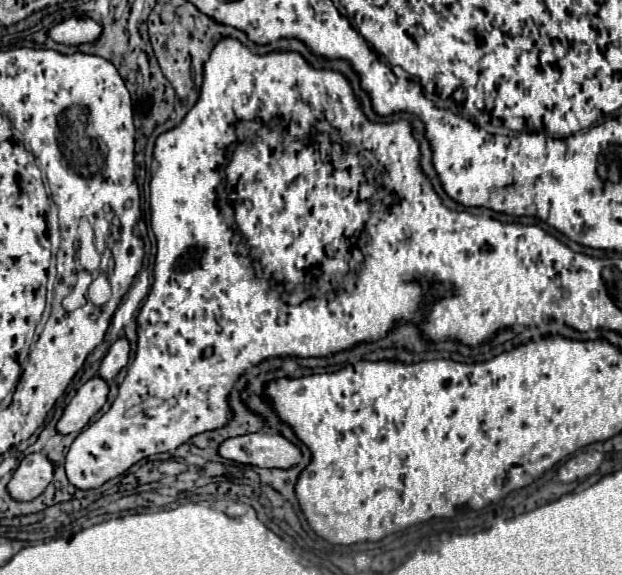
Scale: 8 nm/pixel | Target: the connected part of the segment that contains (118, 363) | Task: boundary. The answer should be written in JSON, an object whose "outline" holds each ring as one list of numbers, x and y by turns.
{"outline":[[123,337,123,339,117,339,117,341,109,347,109,351,107,351,107,355,105,355,103,363,101,363,99,375,101,375,103,379,111,381,111,379,127,365,127,361,129,361,129,341]]}

